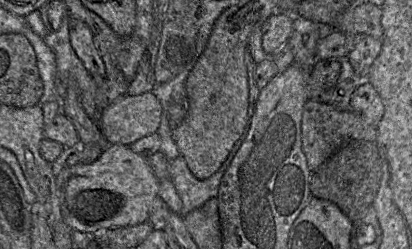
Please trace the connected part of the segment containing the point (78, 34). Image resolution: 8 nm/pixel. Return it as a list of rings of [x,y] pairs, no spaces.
[[[68,17],[70,44],[83,66],[94,80],[105,78],[104,63],[93,43],[89,27],[80,20]]]

